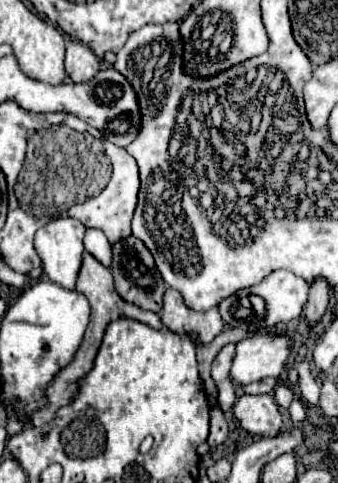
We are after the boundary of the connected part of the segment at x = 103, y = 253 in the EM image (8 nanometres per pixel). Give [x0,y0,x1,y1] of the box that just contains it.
[83,229,111,267]

